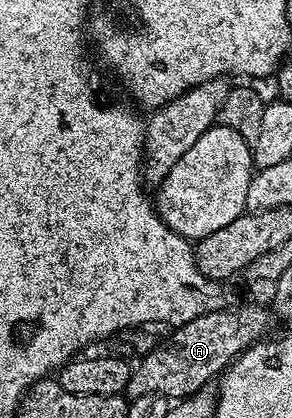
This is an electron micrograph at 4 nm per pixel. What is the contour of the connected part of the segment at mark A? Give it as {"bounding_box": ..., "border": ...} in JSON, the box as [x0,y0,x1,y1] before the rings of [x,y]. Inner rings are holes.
{"bounding_box":[125,305,273,399],"border":[[[243,305],[240,309],[228,307],[218,309],[212,313],[201,315],[189,323],[178,326],[171,337],[164,345],[156,344],[147,353],[138,358],[139,366],[136,364],[131,371],[131,378],[125,390],[128,398],[135,398],[143,395],[153,395],[156,393],[168,399],[182,399],[191,396],[192,393],[198,393],[208,388],[207,384],[214,382],[222,374],[223,370],[250,345],[262,340],[271,329],[273,317],[270,312],[267,313],[259,305]]]}

